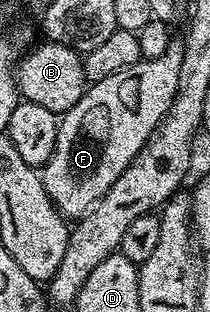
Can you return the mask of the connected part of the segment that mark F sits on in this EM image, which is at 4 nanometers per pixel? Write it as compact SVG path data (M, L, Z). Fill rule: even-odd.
M172 39L167 50L157 59L141 59L133 63L133 67L125 67L105 79L94 82L84 89L81 99L69 112L58 118L59 130L57 143L53 147L53 155L47 164L42 166L43 186L55 209L65 219L78 219L87 216L94 205L117 183L121 171L133 163L137 151L145 147L145 139L153 135L153 127L161 123L165 111L169 111L169 103L173 103L173 95L177 95L177 79L181 75L181 59L183 46Z

